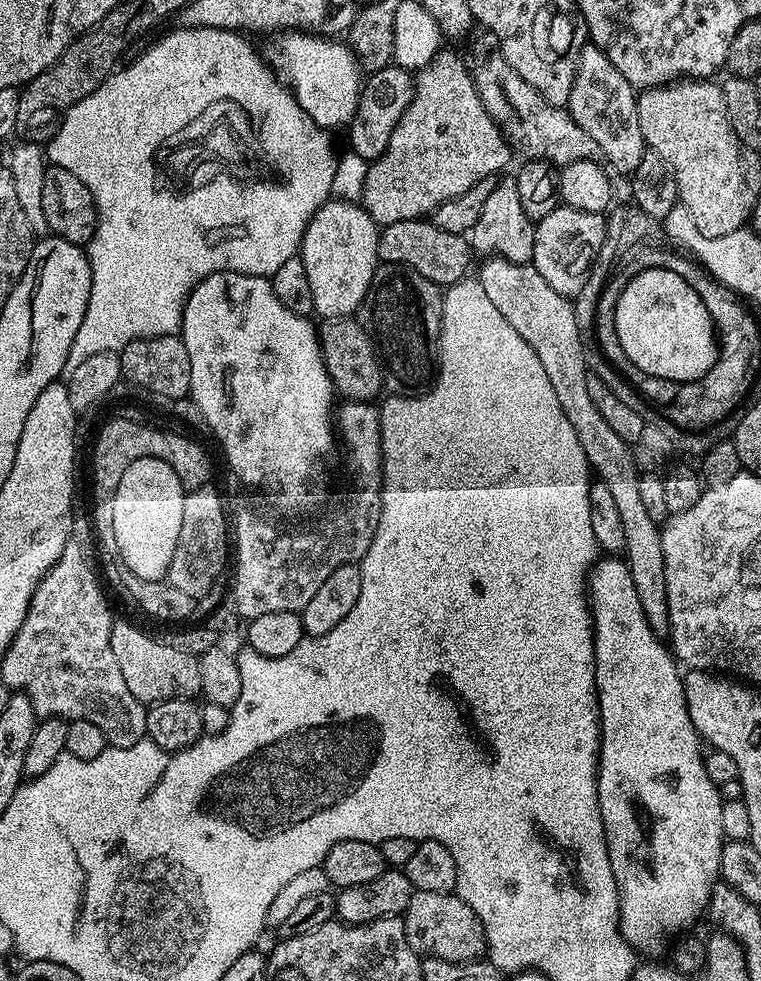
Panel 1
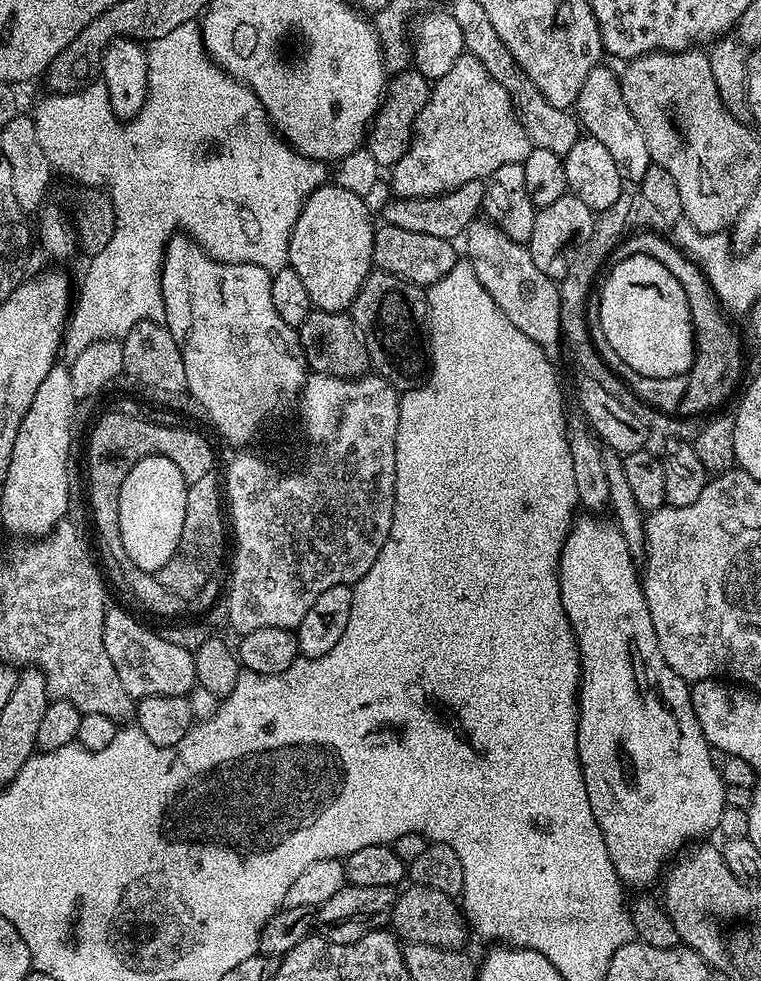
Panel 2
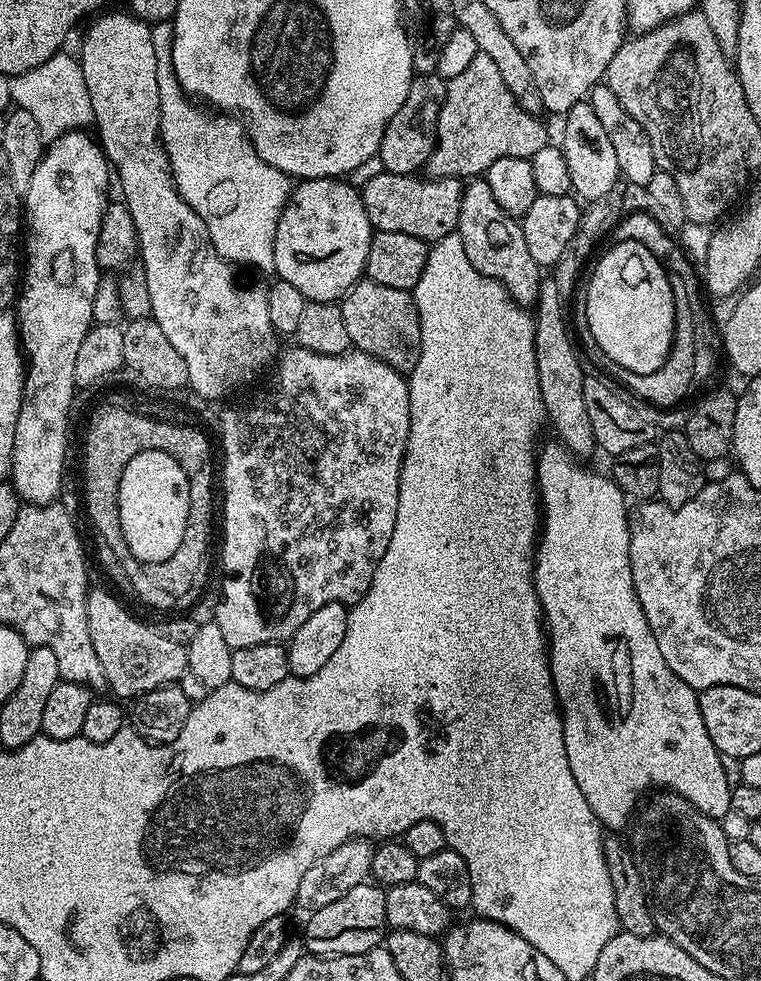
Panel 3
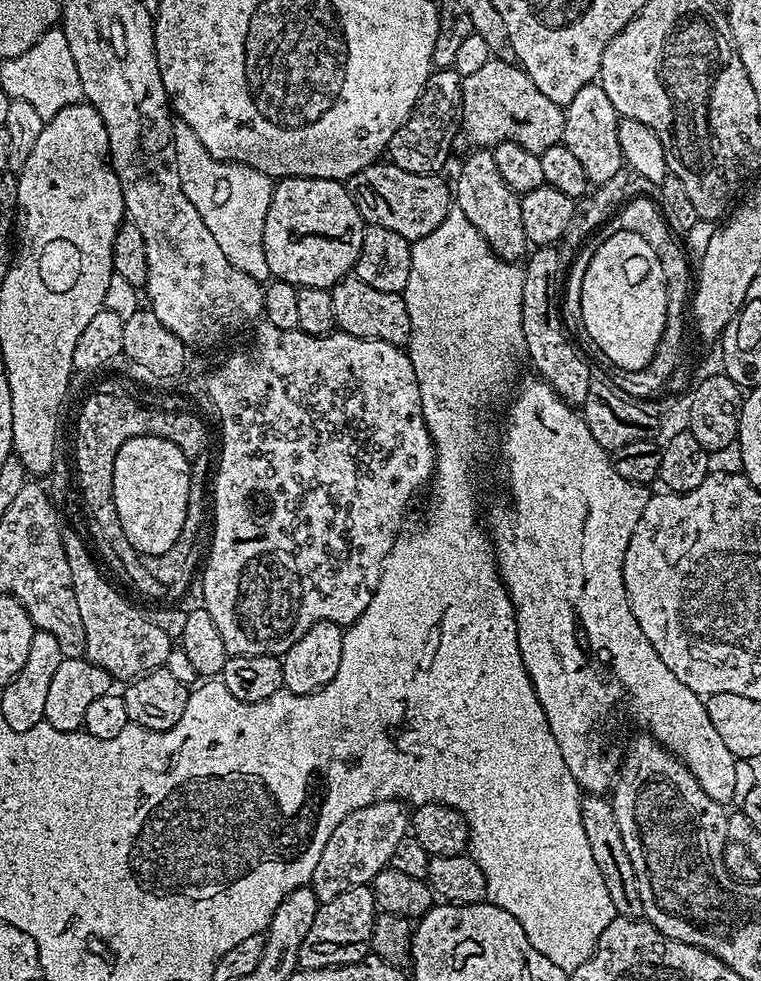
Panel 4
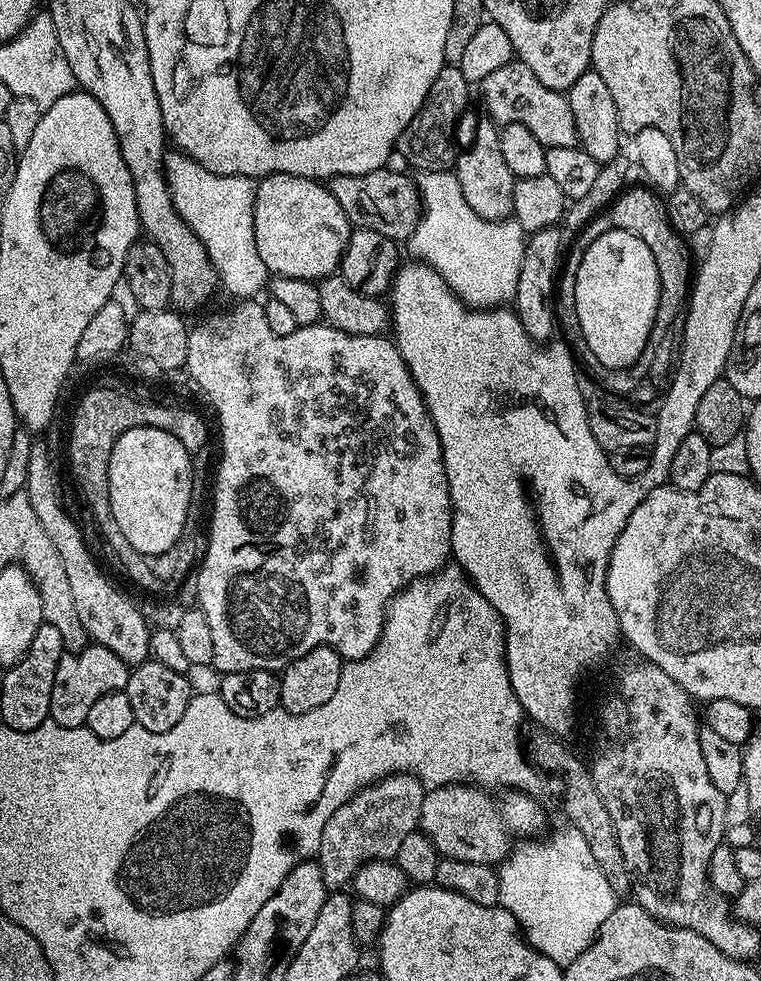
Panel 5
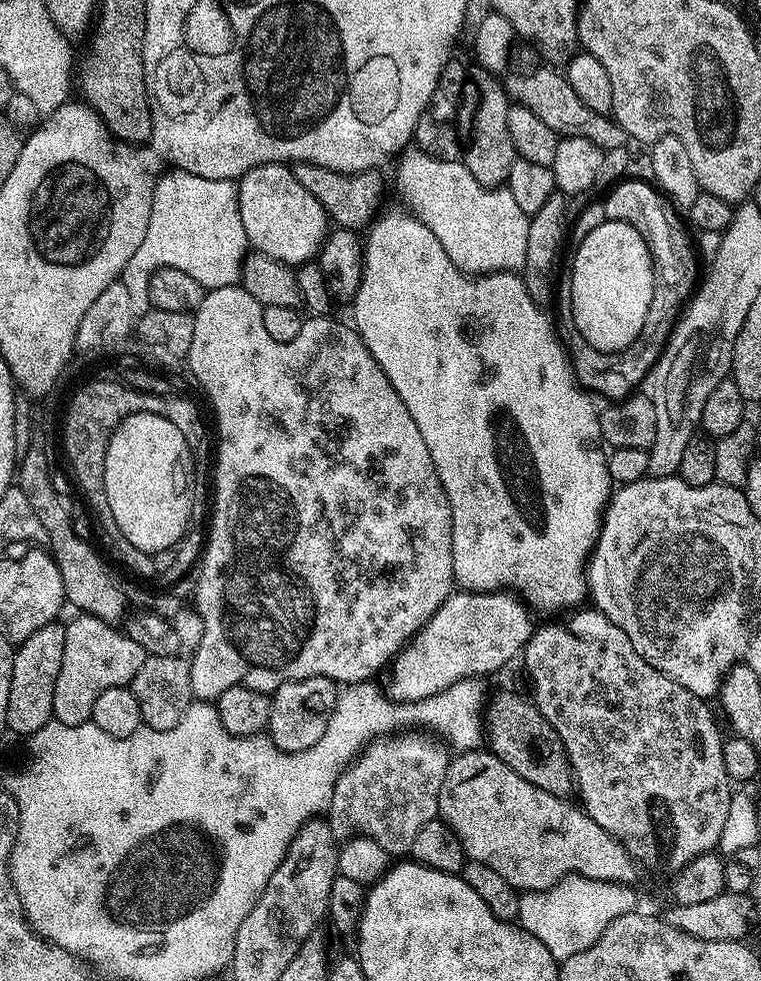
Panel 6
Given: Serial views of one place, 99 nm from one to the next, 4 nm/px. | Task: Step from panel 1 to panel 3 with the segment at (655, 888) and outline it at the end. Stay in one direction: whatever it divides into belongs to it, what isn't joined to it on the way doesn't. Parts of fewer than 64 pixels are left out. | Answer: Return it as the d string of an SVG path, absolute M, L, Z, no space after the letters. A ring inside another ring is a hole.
M551 443L545 448L543 445L536 457L538 500L542 505L542 531L538 536L534 557L534 579L548 637L548 665L552 671L556 701L560 704L560 717L564 723L564 741L566 742L566 758L570 758L570 774L574 774L574 782L578 782L578 790L582 790L590 810L594 810L596 819L605 829L627 829L638 805L645 799L646 794L653 790L667 790L676 792L679 796L685 796L702 814L719 821L732 809L733 785L729 784L726 778L720 751L716 749L714 742L710 742L710 734L706 734L706 722L702 722L697 689L682 682L682 678L678 678L678 674L674 674L674 670L666 666L666 658L662 658L662 650L658 650L658 641L654 639L654 630L650 630L650 622L646 622L646 614L642 614L642 602L638 602L638 594L634 590L634 578L630 570L629 501L624 491L612 480L611 475L604 473L603 476L600 472L587 472L580 465L583 463L578 462L577 457L567 452L563 444Z

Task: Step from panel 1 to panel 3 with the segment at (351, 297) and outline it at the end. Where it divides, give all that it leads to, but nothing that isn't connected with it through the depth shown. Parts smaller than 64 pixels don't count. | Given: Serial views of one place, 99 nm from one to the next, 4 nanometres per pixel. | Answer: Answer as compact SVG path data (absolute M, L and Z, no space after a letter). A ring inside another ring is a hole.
M327 176L300 180L278 218L275 275L302 290L307 301L339 302L365 275L373 231L360 192L347 179Z

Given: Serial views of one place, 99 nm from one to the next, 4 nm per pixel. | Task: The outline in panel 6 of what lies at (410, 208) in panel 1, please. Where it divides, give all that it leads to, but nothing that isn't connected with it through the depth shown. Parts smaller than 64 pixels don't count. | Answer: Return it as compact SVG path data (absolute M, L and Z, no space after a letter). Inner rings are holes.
M543 66L533 72L520 72L512 81L506 84L506 92L517 105L533 111L550 128L557 137L584 136L592 140L594 146L603 148L622 148L626 144L626 134L609 115L595 114L584 105L574 94L567 75L560 76L555 67Z

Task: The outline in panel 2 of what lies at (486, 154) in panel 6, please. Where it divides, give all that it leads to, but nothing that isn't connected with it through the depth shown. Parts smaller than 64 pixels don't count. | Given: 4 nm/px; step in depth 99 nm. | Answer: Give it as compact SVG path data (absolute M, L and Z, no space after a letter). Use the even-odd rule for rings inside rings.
M478 218L468 227L467 263L472 266L472 273L482 282L486 294L494 298L498 310L541 348L550 358L556 358L562 352L560 334L560 290L557 281L551 280L538 266L534 266L534 258L530 258L525 245L514 242L491 220Z

